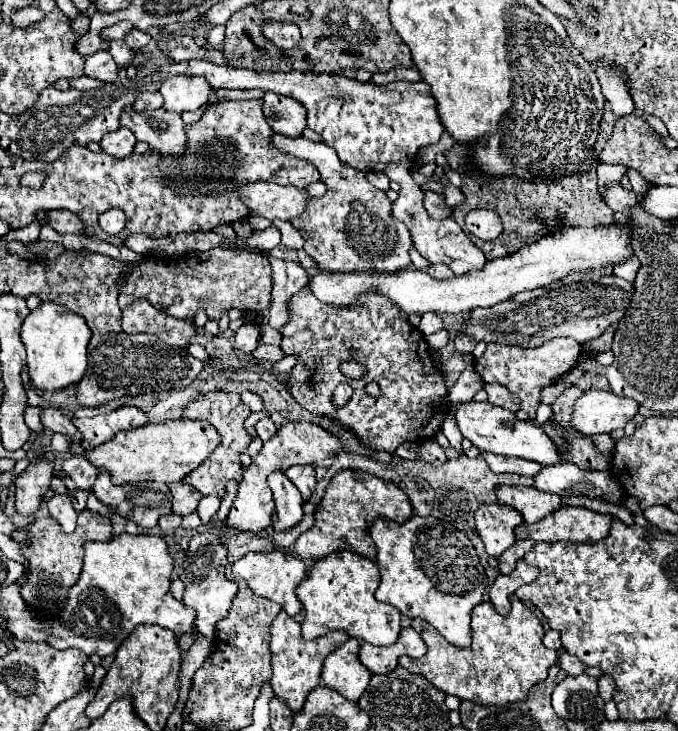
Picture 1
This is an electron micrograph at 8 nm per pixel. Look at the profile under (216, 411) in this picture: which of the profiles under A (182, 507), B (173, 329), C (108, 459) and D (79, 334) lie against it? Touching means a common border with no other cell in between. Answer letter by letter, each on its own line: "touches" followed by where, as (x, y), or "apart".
A: touches (193, 487)
B: apart
C: touches (213, 450)
D: apart

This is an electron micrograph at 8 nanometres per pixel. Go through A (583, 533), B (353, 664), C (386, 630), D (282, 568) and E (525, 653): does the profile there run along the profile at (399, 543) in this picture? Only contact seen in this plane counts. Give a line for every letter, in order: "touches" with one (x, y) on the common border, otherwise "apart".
A: apart
B: apart
C: touches (377, 588)
D: apart
E: touches (444, 637)

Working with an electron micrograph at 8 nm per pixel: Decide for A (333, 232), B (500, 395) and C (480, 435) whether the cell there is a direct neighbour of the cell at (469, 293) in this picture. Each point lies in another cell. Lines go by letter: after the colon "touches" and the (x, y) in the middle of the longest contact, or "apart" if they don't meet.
A: touches (365, 271)
B: apart
C: apart

